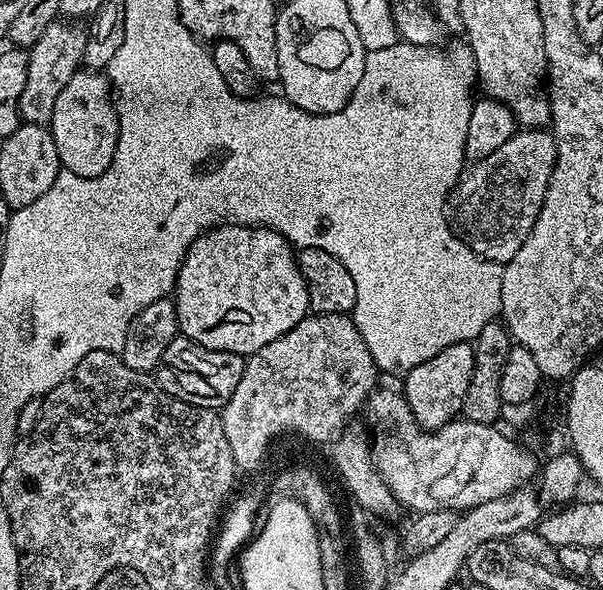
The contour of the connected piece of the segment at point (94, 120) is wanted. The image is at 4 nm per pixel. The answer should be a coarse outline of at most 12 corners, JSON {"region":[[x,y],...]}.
{"region":[[75,71],[48,126],[65,170],[100,177],[118,148],[102,71]]}

